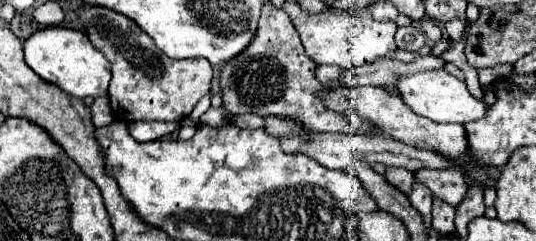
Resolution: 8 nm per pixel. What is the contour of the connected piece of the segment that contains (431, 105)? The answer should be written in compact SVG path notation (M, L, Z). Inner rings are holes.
M446 69L424 71L410 77L402 77L398 83L398 91L402 93L402 99L410 109L414 109L418 115L428 117L436 123L462 123L464 125L466 121L482 119L488 113L488 105L482 99L476 99L468 91L466 83L450 75Z

